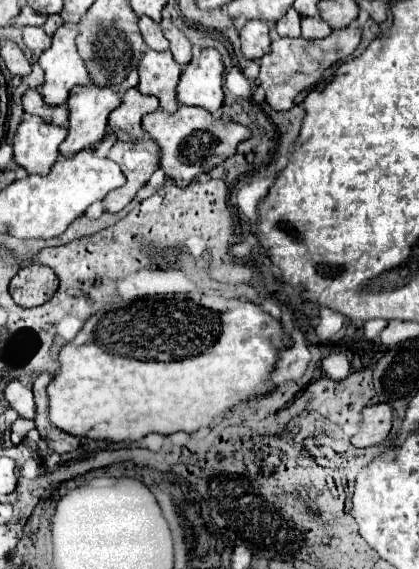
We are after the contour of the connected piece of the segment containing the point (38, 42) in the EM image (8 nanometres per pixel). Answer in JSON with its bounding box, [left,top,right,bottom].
[24,28,50,54]

